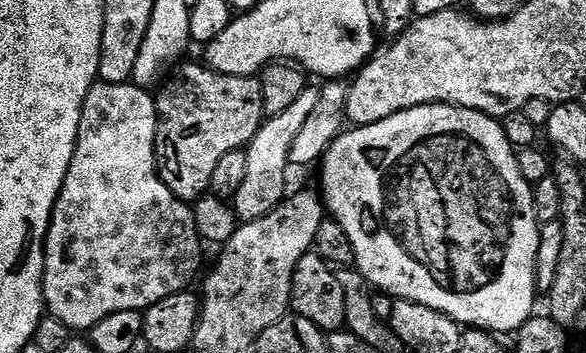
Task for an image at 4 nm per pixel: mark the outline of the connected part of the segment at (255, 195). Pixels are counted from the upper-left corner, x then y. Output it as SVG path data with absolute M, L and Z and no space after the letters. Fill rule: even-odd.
M309 85L304 88L286 109L282 109L276 115L269 115L261 123L258 133L248 143L246 148L246 177L242 177L242 185L238 185L238 193L232 196L230 206L235 211L237 220L249 223L255 219L261 219L266 213L270 213L285 198L284 170L289 170L288 157L290 145L294 137L298 135L298 129L306 125L306 117L314 113L314 109L320 100L319 90Z

